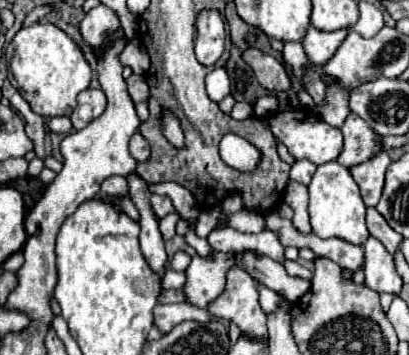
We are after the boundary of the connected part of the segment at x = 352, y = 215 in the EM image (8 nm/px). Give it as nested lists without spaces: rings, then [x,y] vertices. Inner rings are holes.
[[[327,162],[317,166],[317,172],[309,184],[309,220],[311,230],[319,238],[341,238],[349,244],[363,246],[369,238],[365,226],[365,206],[359,194],[357,182],[351,178],[349,168],[339,162]]]

